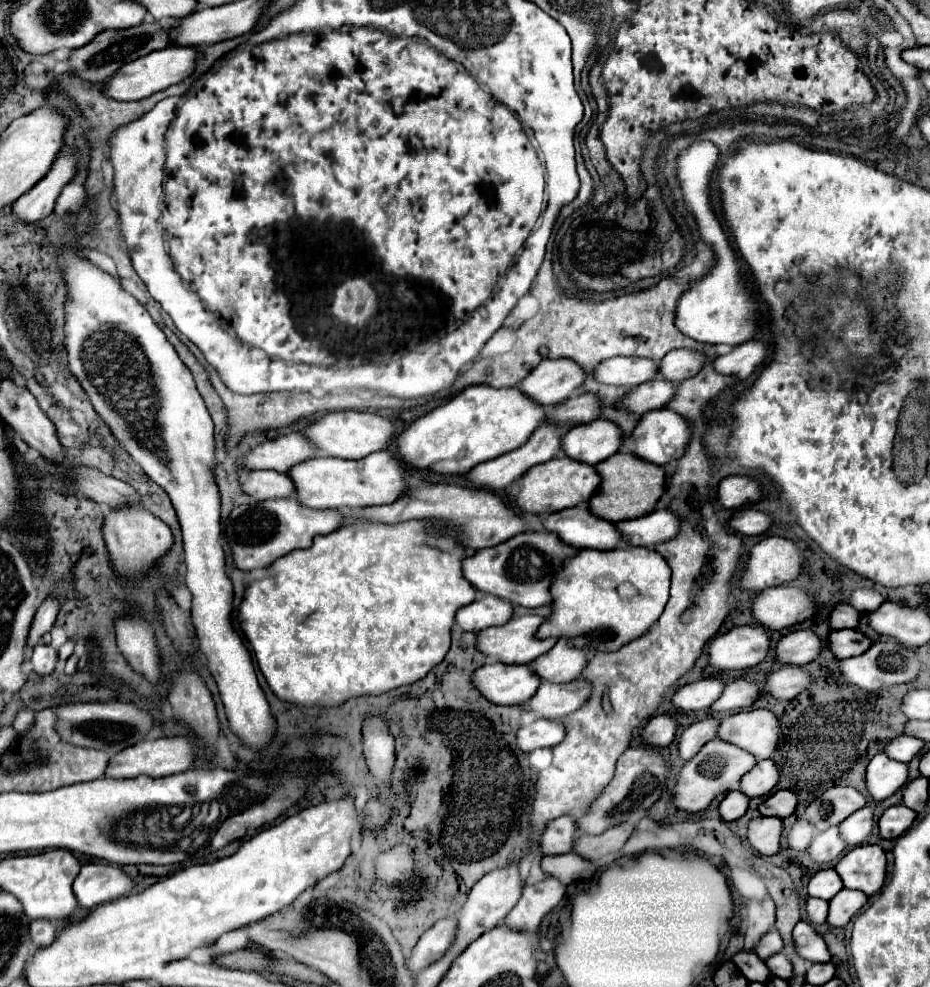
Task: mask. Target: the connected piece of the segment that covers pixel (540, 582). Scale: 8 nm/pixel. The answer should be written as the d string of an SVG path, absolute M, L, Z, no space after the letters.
M525 532L517 534L517 538L509 538L501 546L493 546L493 550L477 550L467 556L461 564L463 576L477 586L477 590L485 594L495 594L499 598L509 600L511 604L519 604L525 608L539 608L553 602L553 594L549 586L561 570L561 564L573 558L579 552L577 546L569 546L561 542L561 538L553 532Z

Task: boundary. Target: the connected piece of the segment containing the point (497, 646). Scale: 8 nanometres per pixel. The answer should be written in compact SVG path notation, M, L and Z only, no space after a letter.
M541 616L511 618L503 626L477 632L477 648L505 664L531 664L557 642L557 638L537 638L537 628L543 622Z

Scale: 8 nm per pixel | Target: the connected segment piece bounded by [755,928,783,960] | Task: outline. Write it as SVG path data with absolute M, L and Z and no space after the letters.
M773 928L769 934L765 934L765 938L761 938L761 942L757 944L755 954L765 960L765 958L771 958L771 956L775 956L777 952L781 952L781 948L783 948L783 940L781 940L781 936L777 934L777 930Z

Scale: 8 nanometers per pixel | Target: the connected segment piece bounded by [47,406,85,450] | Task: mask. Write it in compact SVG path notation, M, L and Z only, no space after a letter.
M51 406L49 410L47 410L47 416L51 418L51 422L55 424L55 428L57 428L57 436L59 436L59 440L61 440L61 444L65 446L65 448L77 448L77 450L81 450L81 448L85 448L85 444L79 444L79 442L75 442L75 436L79 434L79 424L75 424L73 422L73 416L71 416L71 412L67 410L67 408L63 408L63 406Z

